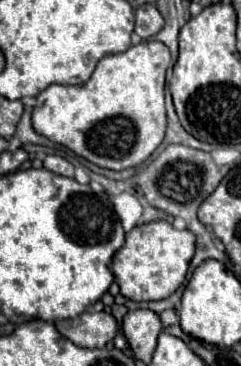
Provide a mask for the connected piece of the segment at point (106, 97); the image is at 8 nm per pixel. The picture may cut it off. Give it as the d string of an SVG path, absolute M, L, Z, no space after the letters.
M141 41L123 53L103 57L91 79L83 85L49 85L37 95L37 105L31 115L35 133L71 149L75 155L105 167L105 169L129 169L143 163L163 141L167 113L165 113L165 71L171 61L167 47L159 41Z

